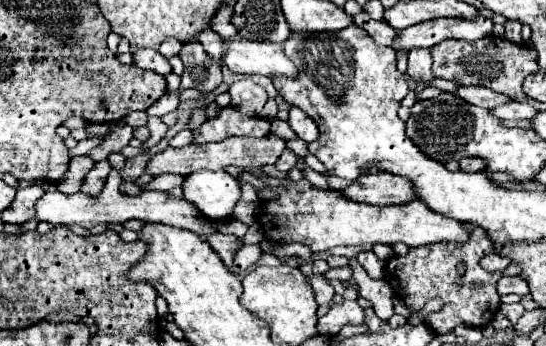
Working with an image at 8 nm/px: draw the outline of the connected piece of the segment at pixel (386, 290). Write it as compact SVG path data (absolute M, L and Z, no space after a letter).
M350 259L350 267L354 269L352 279L356 281L358 287L358 295L368 299L376 311L376 315L382 321L388 321L394 315L394 305L392 305L392 289L384 279L372 279L362 265L356 259Z

